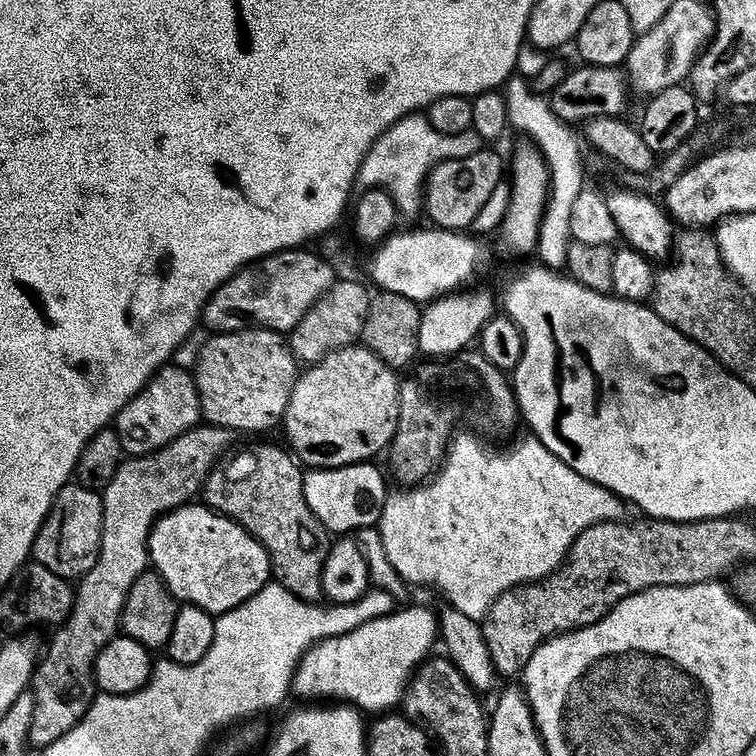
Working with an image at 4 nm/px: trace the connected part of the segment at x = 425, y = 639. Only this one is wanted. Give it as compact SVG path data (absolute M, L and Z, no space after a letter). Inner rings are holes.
M404 608L401 610L393 610L388 616L383 616L382 618L374 618L374 622L366 622L362 626L358 626L354 630L350 630L346 634L342 634L341 636L331 636L330 638L326 638L325 640L320 640L316 644L312 645L311 648L305 652L304 657L300 659L300 663L296 666L296 672L292 675L292 686L291 691L293 693L296 692L300 696L309 696L309 701L312 702L347 702L349 705L355 706L357 709L363 710L365 713L368 712L376 712L372 714L384 714L389 710L395 709L392 708L401 703L404 699L404 689L408 687L408 682L412 678L413 672L416 671L417 668L420 667L421 664L424 663L425 660L429 659L431 650L438 644L438 616L434 611L431 612L428 608Z

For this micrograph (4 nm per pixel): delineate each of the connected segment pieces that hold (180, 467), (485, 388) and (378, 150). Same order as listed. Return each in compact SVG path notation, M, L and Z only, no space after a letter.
M201 422L196 427L186 430L186 434L178 434L174 442L165 448L151 452L145 456L128 456L121 460L118 470L114 470L114 478L102 489L102 542L98 550L98 558L94 566L84 576L79 577L72 597L72 609L63 624L55 629L52 641L46 644L42 655L32 673L30 691L34 702L34 712L30 714L30 730L28 743L33 749L42 750L62 734L66 734L86 714L93 700L98 695L94 666L102 649L117 635L120 627L120 615L126 602L126 594L130 594L130 586L134 586L134 578L138 578L149 567L148 536L152 527L161 516L176 508L183 508L193 499L192 496L201 491L204 480L216 467L216 461L225 455L226 450L233 447L234 433L231 428L220 428L216 424Z
M432 358L424 362L428 364L417 363L407 373L409 376L400 380L396 433L386 449L392 476L400 483L397 485L425 483L439 469L457 427L456 419L471 410L475 396L478 427L489 428L498 436L510 431L516 420L518 424L516 395L506 372L486 359L477 361L475 368L472 364L463 364L460 358Z
M427 115L403 116L372 143L364 161L356 169L356 179L361 189L386 190L386 194L394 198L397 213L401 217L412 216L421 211L424 182L433 166L454 158L466 158L481 151L481 148L482 141L477 132L442 134L442 130L434 130L434 126L430 126Z

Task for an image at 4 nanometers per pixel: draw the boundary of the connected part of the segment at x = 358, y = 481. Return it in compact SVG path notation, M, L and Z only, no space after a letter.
M365 462L304 472L306 506L310 506L320 525L327 528L329 533L352 534L361 528L373 527L379 521L390 488L384 485L384 476L374 465Z

